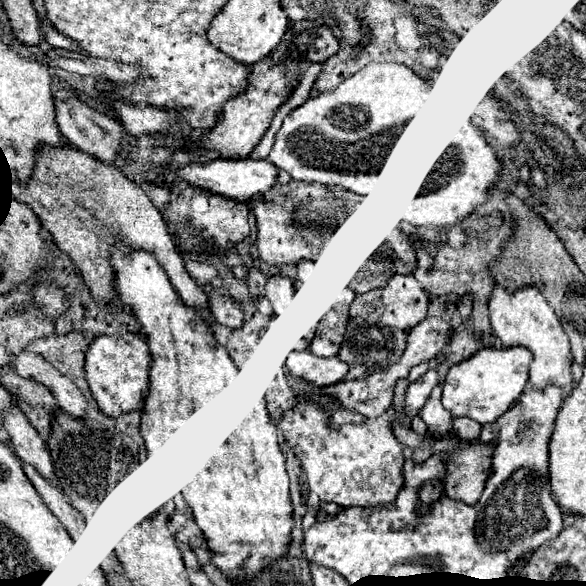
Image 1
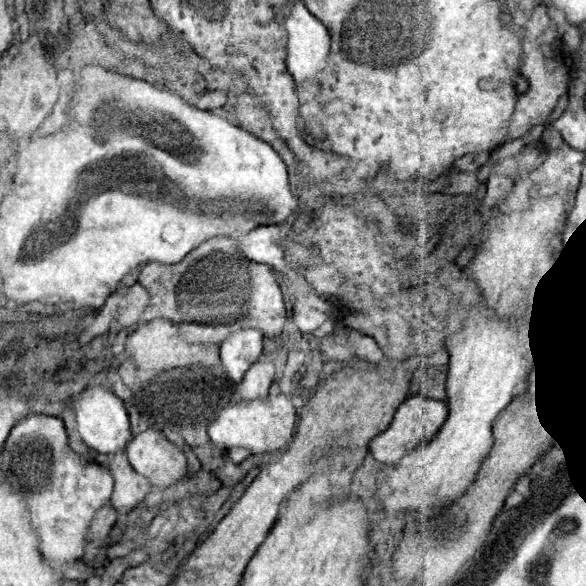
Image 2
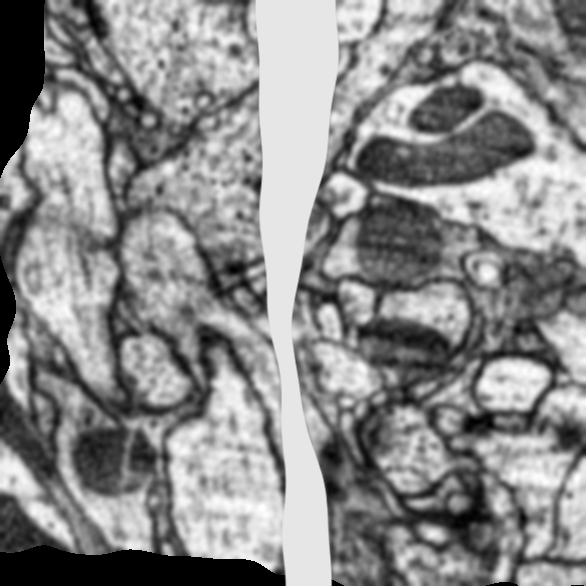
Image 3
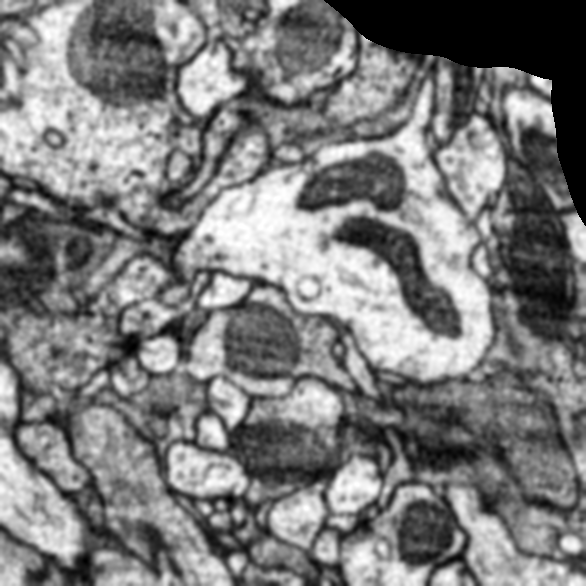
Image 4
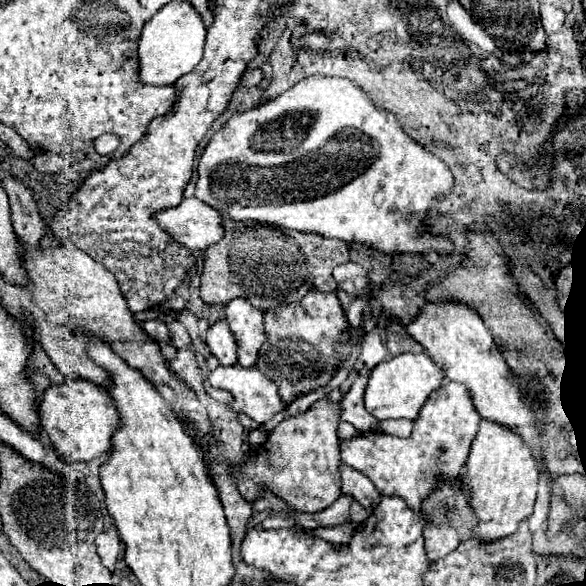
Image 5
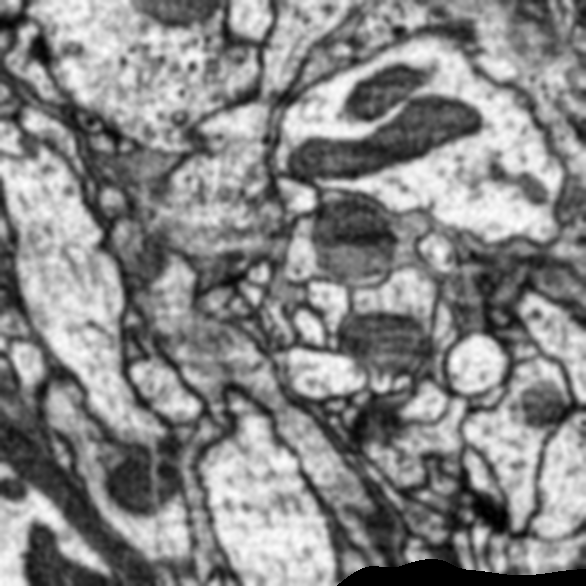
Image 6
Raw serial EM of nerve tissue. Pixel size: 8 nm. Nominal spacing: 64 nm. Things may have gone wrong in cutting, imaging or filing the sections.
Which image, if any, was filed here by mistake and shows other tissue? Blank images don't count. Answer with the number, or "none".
none

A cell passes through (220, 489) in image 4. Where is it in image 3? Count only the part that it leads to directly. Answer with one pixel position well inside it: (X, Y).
(340, 371)

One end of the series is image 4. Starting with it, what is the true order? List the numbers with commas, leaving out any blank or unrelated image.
4, 2, 6, 3, 5, 1

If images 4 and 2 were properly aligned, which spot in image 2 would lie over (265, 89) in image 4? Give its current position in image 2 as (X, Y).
(237, 40)

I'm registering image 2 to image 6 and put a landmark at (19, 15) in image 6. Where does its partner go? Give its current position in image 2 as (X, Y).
(539, 50)

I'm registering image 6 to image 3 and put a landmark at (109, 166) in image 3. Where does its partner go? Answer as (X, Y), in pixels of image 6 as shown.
(92, 195)

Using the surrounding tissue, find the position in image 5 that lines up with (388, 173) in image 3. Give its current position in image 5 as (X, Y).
(243, 198)

